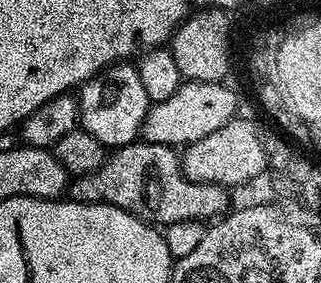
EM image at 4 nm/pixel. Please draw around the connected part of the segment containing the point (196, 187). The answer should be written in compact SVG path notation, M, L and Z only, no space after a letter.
M136 140L118 147L108 153L99 170L72 177L69 182L70 201L89 204L104 202L159 228L165 228L181 218L204 224L218 220L228 213L227 194L224 187L191 182L183 174L180 155L172 147L146 140Z

